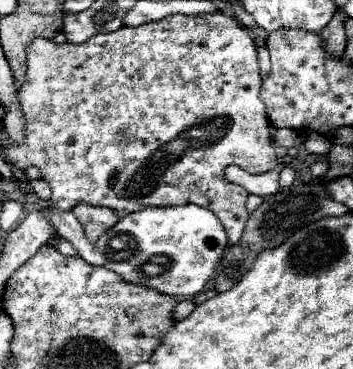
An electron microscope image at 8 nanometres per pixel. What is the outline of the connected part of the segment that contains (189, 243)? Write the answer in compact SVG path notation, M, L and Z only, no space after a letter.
M196 204L144 208L140 212L126 214L116 222L116 226L112 226L104 236L100 236L100 240L96 244L88 242L88 238L84 236L84 230L72 210L66 210L66 212L54 210L48 214L48 218L50 218L50 224L56 228L56 232L62 238L66 238L68 242L72 242L76 246L76 250L80 252L80 256L88 264L104 266L104 268L116 272L124 282L142 284L142 286L154 288L156 292L168 294L168 296L194 296L194 294L198 294L204 288L204 284L214 276L214 268L226 250L226 232L224 232L220 220L216 220L216 216L212 212L208 212L206 208L200 208Z

